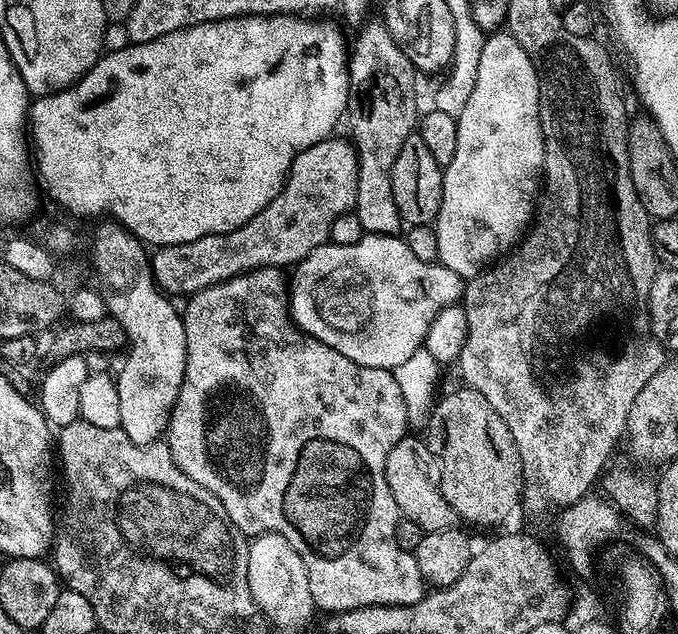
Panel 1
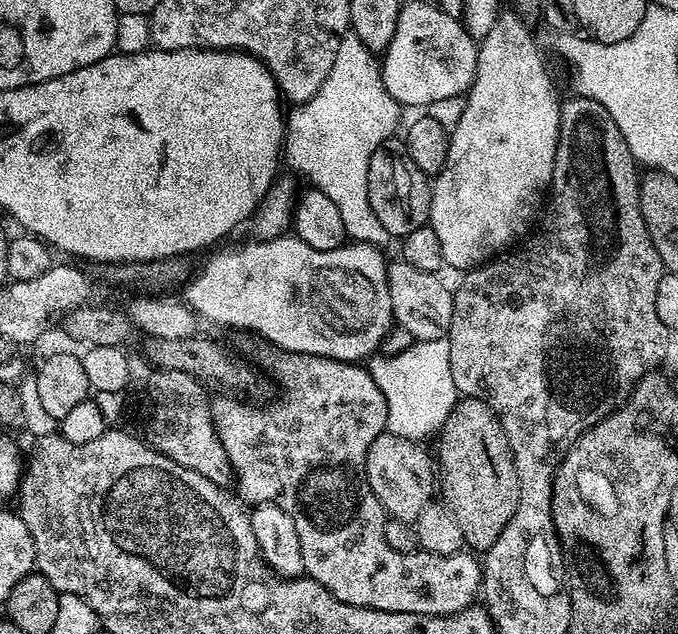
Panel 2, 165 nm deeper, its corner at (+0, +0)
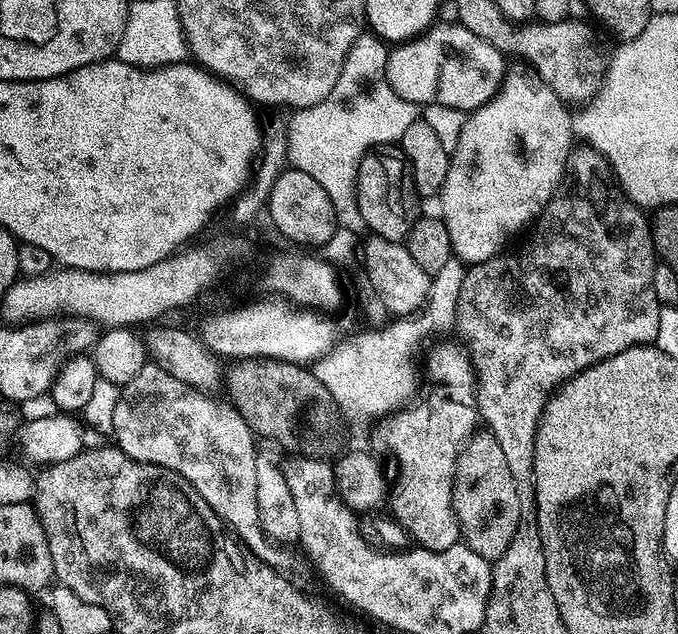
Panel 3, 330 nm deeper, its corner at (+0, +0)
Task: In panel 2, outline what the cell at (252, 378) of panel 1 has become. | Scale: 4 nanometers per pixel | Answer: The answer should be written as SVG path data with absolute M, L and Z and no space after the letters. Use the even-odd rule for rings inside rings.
M268 351L272 352L261 354L259 367L269 377L272 375L280 383L280 401L273 408L247 408L246 405L239 404L236 401L239 399L236 398L213 399L211 401L212 421L216 423L216 433L226 450L228 461L232 463L235 487L240 487L240 492L249 500L249 505L276 504L283 512L290 514L290 522L294 522L294 530L298 530L305 573L311 579L319 582L326 590L330 590L334 594L334 598L338 598L344 604L353 604L359 608L373 608L383 612L405 612L406 614L422 614L423 616L452 616L456 612L462 611L463 608L473 607L475 600L472 599L475 596L477 599L482 592L482 564L475 555L463 551L455 552L452 556L439 557L433 552L423 550L417 550L410 554L398 554L394 550L390 550L390 546L386 546L386 538L384 537L386 513L364 479L366 454L370 450L374 438L385 435L387 429L387 402L378 386L375 385L369 369L356 362L331 360L325 356L311 356L305 352Z

